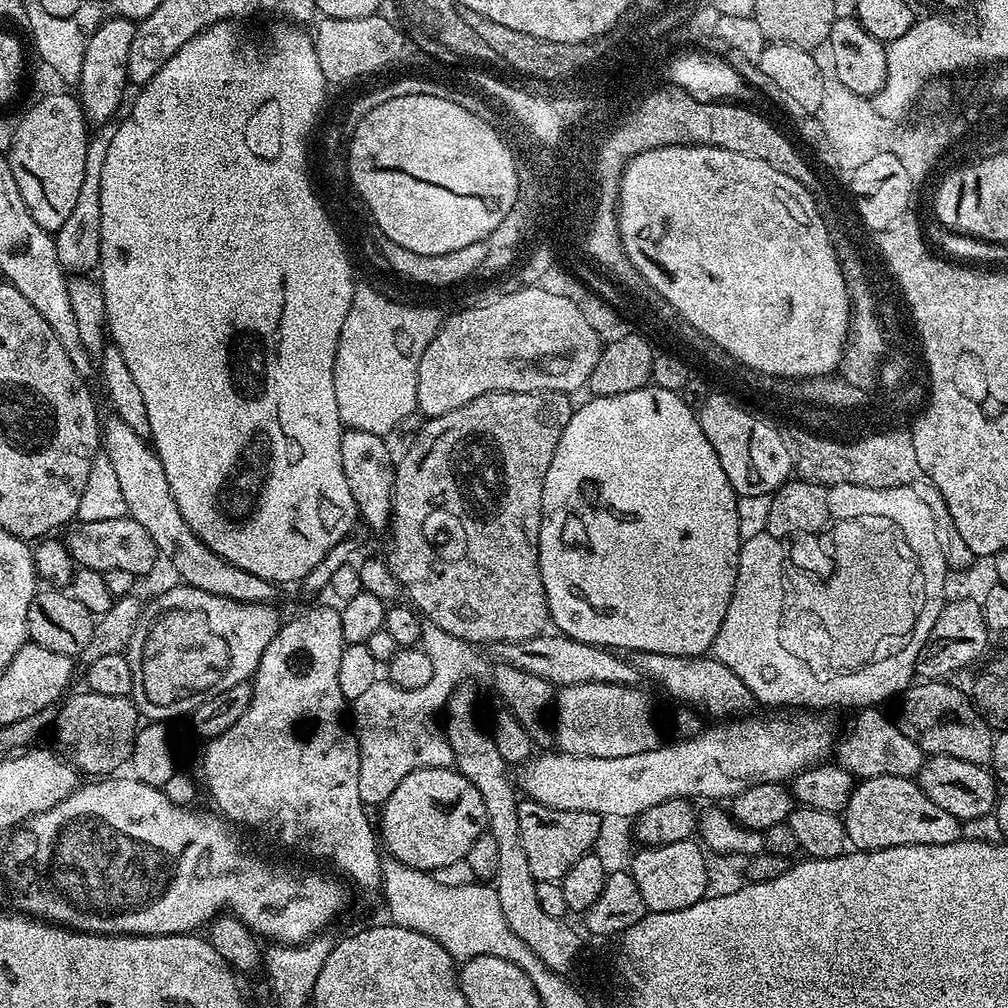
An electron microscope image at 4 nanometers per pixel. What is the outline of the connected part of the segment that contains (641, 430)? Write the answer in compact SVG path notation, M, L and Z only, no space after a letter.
M655 386L630 390L629 393L614 394L613 396L595 396L588 398L584 405L573 411L570 422L562 430L562 438L558 438L558 450L554 450L554 458L550 462L550 470L546 470L546 482L542 486L542 522L540 523L540 569L542 570L542 586L546 590L548 599L548 615L551 623L556 624L557 633L569 636L571 640L577 640L583 644L594 644L605 650L622 650L628 648L629 653L653 652L654 654L678 654L679 656L703 656L715 645L716 635L722 626L722 618L726 618L726 610L730 606L730 598L736 589L736 571L740 561L740 545L742 543L738 534L738 497L736 491L730 486L726 478L726 470L722 470L722 462L718 462L718 454L714 454L714 446L706 442L706 434L702 434L699 415L686 402L682 402L680 393L662 390Z

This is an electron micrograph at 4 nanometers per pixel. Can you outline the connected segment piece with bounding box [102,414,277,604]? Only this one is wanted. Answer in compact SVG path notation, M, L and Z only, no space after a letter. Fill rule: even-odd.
M112 414L109 417L102 424L102 446L114 466L114 474L118 474L118 487L122 490L122 498L126 498L128 516L138 522L138 526L143 526L150 538L154 538L157 553L172 563L173 570L180 575L179 579L198 590L239 600L241 604L275 601L277 598L272 595L272 590L276 585L258 578L256 574L235 568L223 556L213 554L197 538L194 530L190 530L186 518L182 518L178 502L174 502L166 470L162 470L162 462L156 456L155 449L145 437L134 434L134 430L130 430L130 426L126 426L120 416Z

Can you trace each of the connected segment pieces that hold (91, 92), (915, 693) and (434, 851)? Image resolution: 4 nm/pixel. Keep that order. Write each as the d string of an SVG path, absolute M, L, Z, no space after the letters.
M121 16L107 18L87 37L84 45L84 61L78 81L78 99L87 123L92 126L104 126L120 108L124 100L124 87L129 87L128 59L130 46L136 37L137 21Z
M916 682L913 688L904 692L900 705L896 708L894 722L910 742L914 742L928 756L949 756L962 758L966 762L987 765L992 758L993 729L989 728L984 717L980 715L971 695L960 688L955 688L952 682Z
M422 768L415 769L406 774L393 793L382 805L384 813L380 816L380 832L384 835L382 844L388 847L388 856L418 871L433 873L436 869L450 866L451 863L463 861L470 846L485 831L484 803L482 794L462 773L447 768Z

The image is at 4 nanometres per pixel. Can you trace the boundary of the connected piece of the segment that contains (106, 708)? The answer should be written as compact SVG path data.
M87 690L71 696L59 705L60 713L57 711L54 716L55 747L77 773L84 775L85 772L88 775L85 777L104 778L119 773L116 771L132 759L136 729L142 720L135 703L126 696L111 696Z

